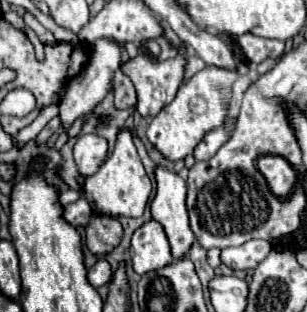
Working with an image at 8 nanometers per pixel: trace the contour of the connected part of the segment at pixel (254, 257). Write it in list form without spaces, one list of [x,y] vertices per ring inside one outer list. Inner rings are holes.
[[[249,240],[235,248],[221,250],[221,262],[233,270],[251,270],[267,258],[273,244],[267,240]]]

